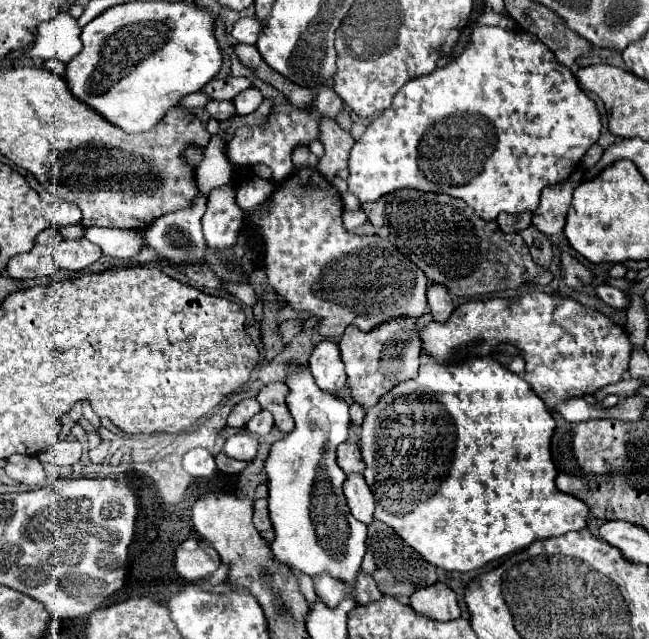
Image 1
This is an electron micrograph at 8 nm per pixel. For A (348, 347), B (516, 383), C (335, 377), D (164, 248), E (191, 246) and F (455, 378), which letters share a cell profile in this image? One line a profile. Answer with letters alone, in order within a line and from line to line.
A
B F
C
D E

